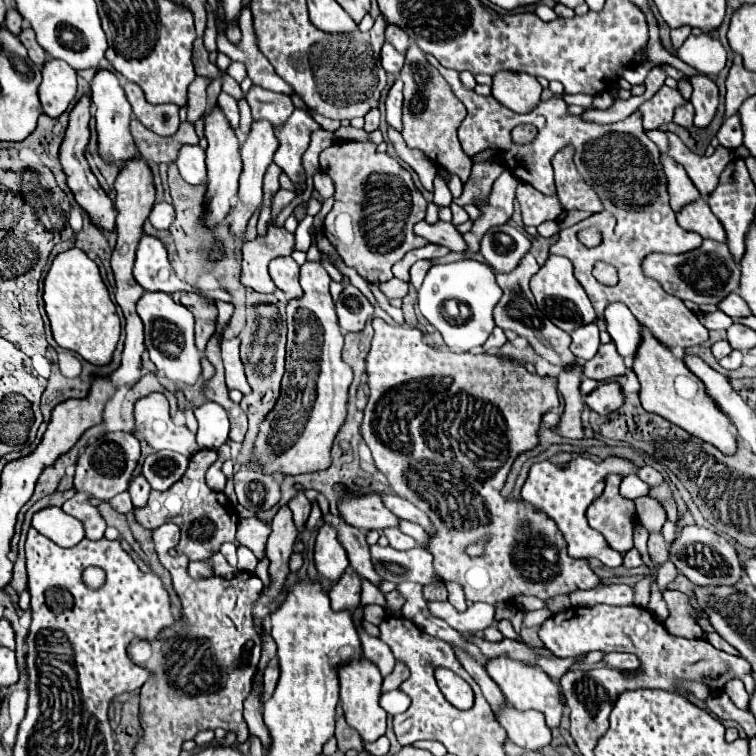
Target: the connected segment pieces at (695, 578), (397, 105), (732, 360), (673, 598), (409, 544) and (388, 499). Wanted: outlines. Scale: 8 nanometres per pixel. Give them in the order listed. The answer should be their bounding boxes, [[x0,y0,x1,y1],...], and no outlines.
[[668,525,744,585],[386,79,402,131],[718,351,742,369],[662,589,704,639],[384,529,416,551],[380,493,436,535]]

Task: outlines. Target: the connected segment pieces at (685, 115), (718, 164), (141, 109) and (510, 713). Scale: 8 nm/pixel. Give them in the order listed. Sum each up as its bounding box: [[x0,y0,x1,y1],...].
[[674,103,694,129],[668,133,736,199],[124,83,180,137],[496,701,550,751]]

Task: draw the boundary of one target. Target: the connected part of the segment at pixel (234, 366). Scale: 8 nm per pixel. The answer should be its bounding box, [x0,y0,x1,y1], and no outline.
[220,337,252,395]

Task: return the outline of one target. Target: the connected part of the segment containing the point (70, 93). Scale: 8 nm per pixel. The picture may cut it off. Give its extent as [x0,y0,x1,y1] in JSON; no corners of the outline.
[40,59,76,119]

